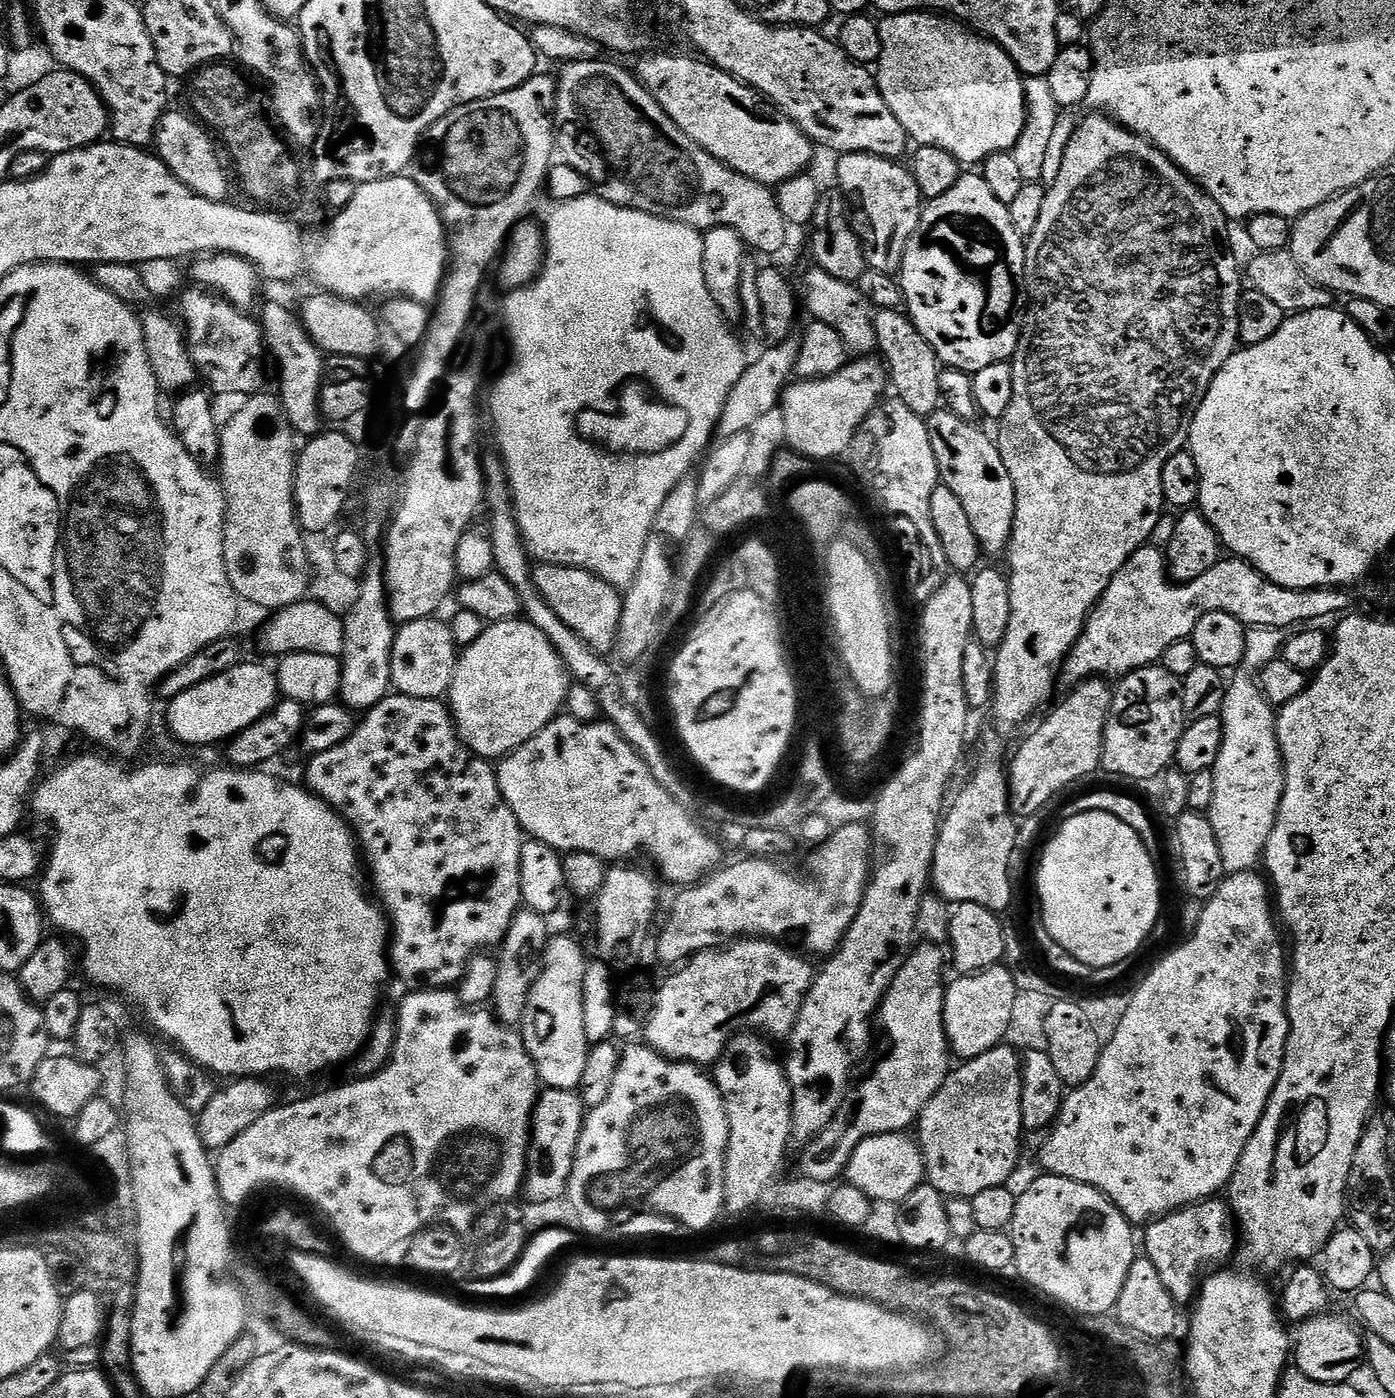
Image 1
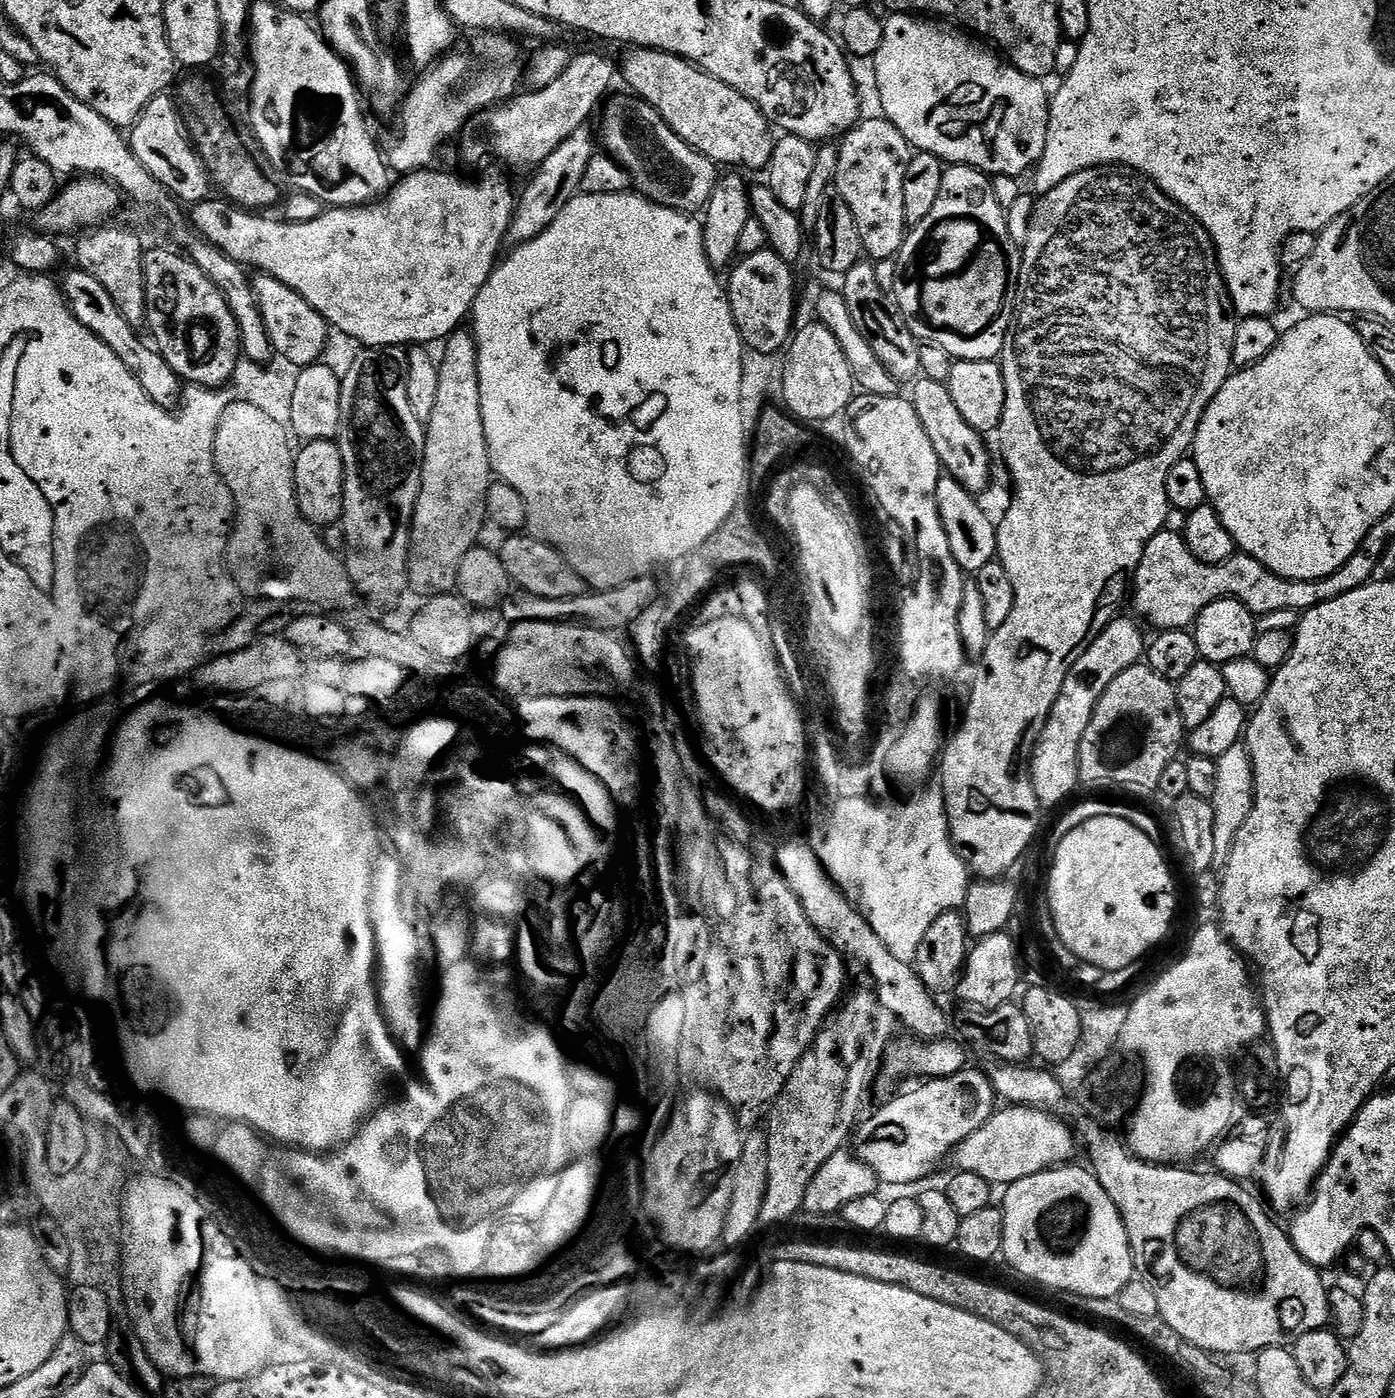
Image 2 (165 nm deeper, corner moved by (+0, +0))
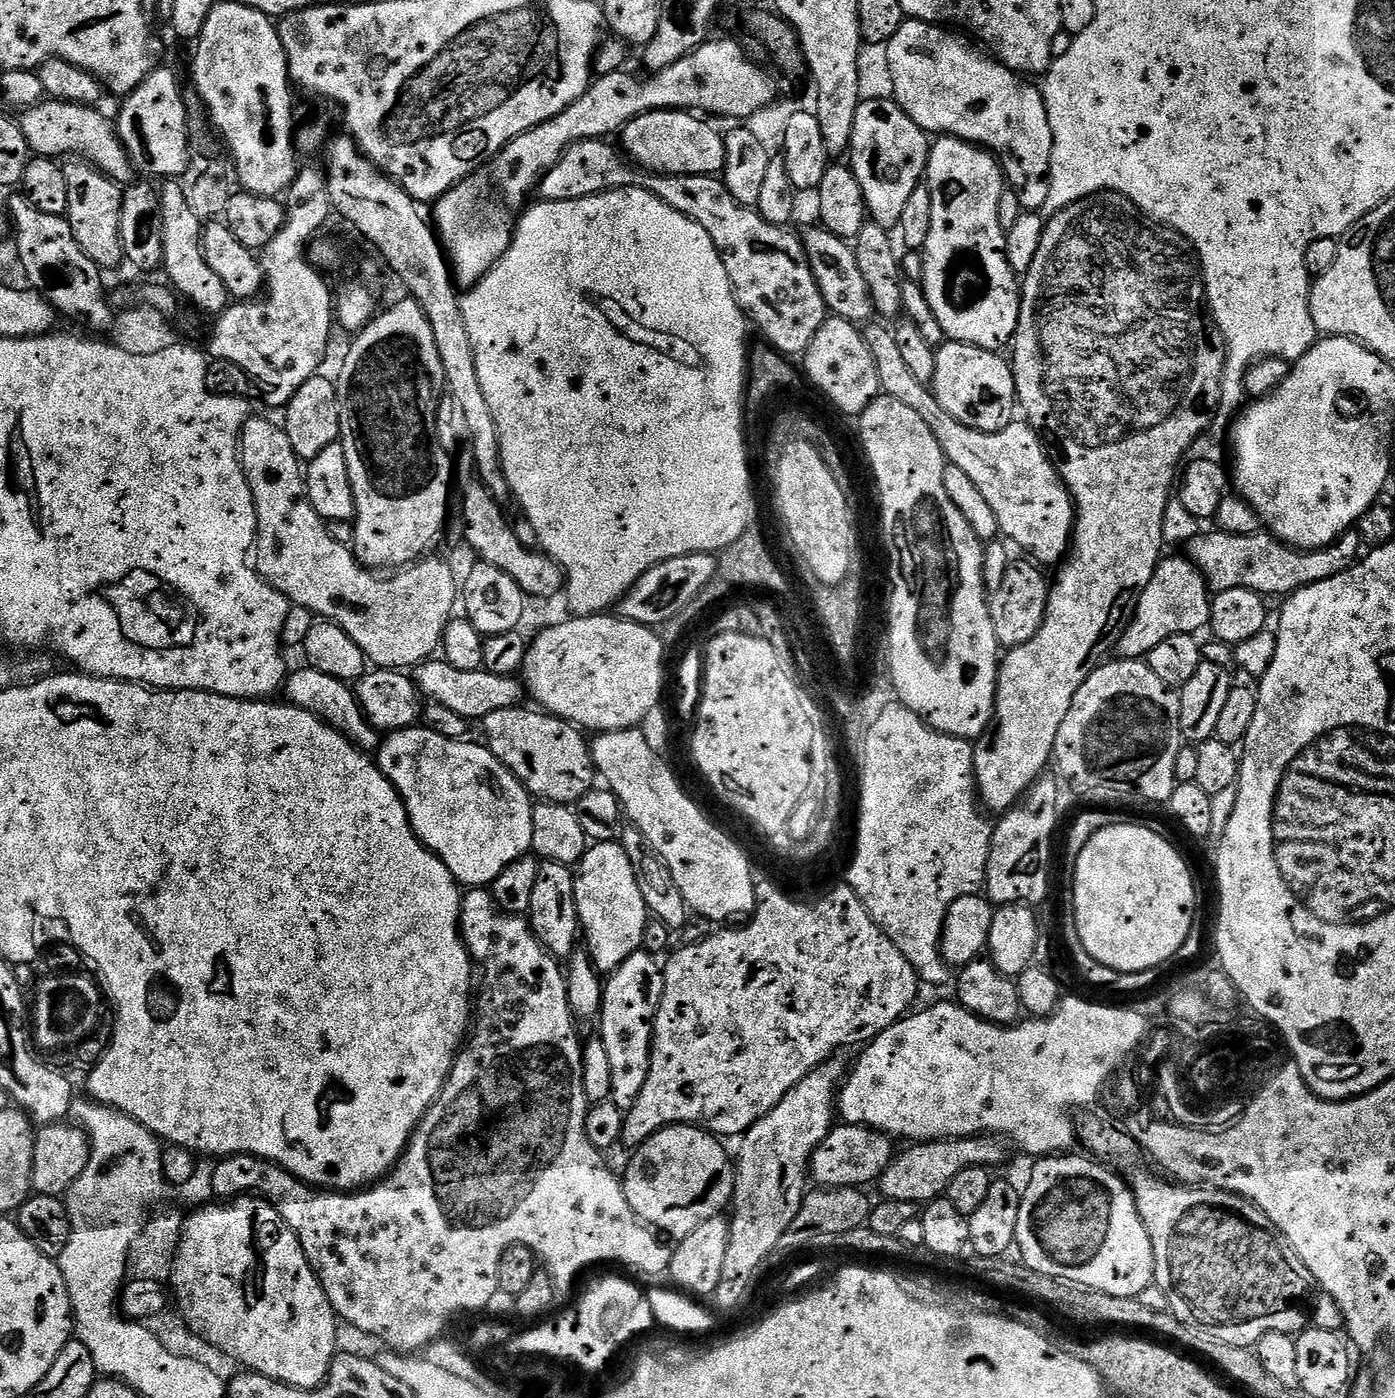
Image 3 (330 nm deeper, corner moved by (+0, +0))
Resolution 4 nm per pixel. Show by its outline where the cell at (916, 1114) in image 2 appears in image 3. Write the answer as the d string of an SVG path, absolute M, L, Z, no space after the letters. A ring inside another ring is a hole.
M845 1124L833 1127L823 1142L814 1150L810 1165L810 1180L813 1185L820 1188L858 1188L863 1189L864 1184L875 1185L882 1173L888 1169L888 1165L894 1159L892 1152L893 1141L883 1132L877 1132L874 1128L864 1128L861 1124Z

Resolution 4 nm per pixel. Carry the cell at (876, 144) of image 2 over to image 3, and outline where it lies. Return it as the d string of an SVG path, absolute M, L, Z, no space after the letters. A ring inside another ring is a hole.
M861 99L858 114L854 114L854 130L850 145L850 167L858 186L862 186L864 201L871 223L889 230L900 227L902 209L910 194L925 179L928 167L929 133L922 131L902 110L895 99Z

